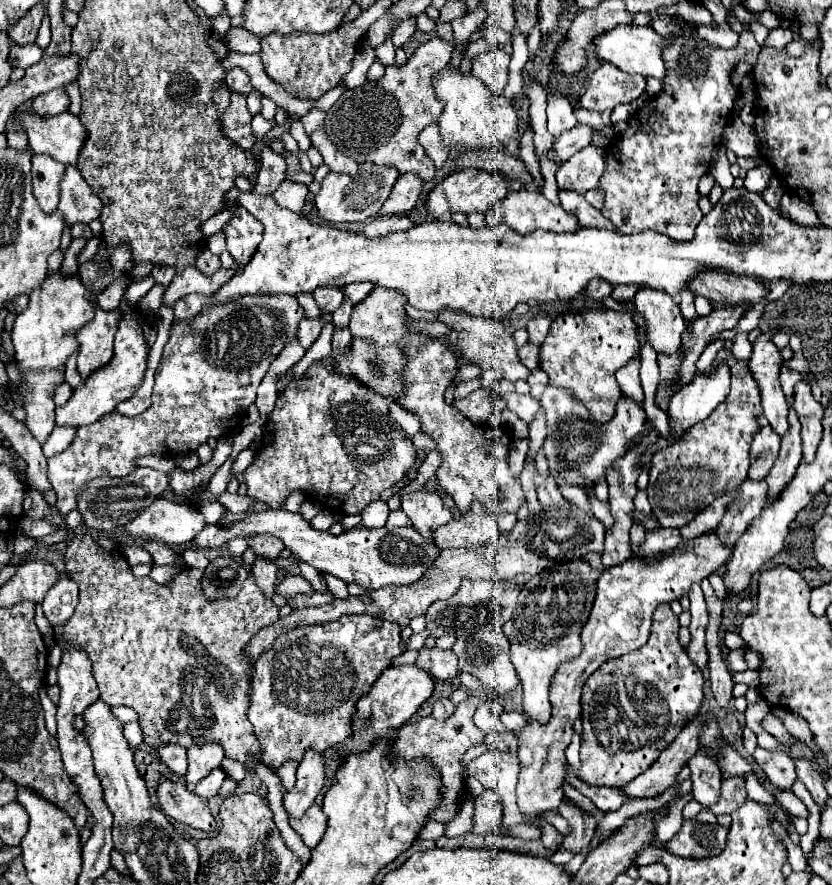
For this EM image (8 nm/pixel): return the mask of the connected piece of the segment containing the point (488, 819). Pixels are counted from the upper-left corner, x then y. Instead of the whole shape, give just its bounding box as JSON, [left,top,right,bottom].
[470,790,502,834]

